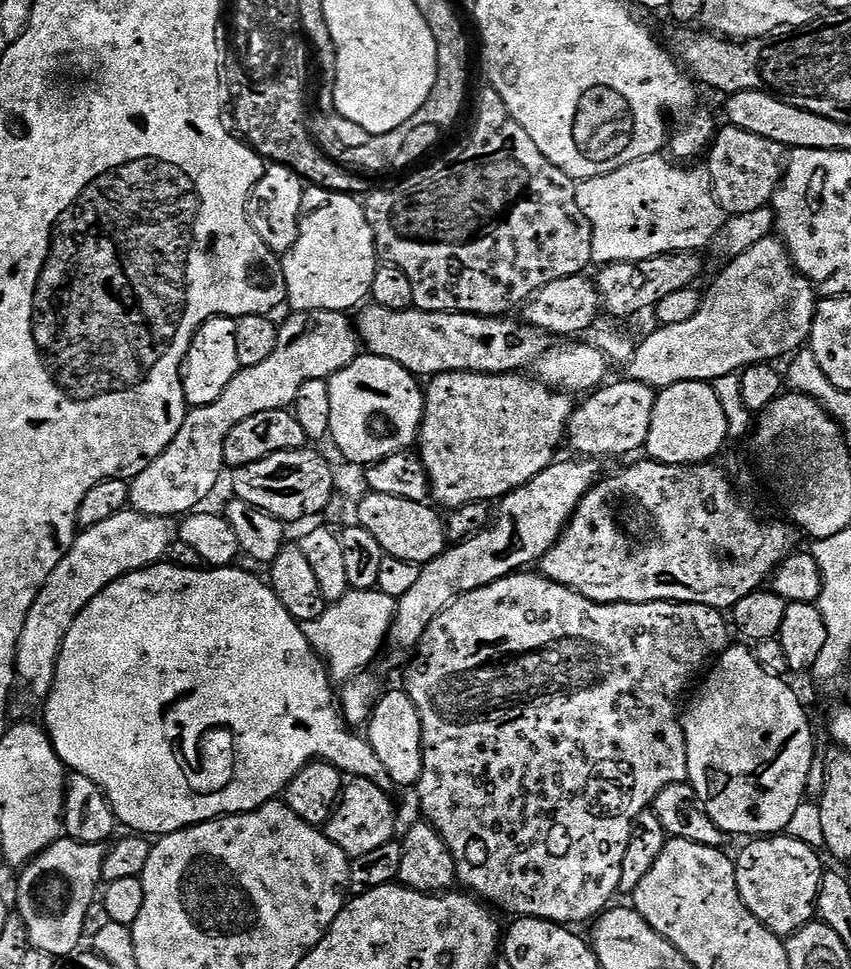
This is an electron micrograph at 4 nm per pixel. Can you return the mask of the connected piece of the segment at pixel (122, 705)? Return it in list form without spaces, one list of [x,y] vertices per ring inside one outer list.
[[[161,562],[126,574],[110,582],[106,590],[84,607],[82,614],[74,618],[74,626],[70,626],[62,642],[60,656],[56,659],[56,677],[43,701],[43,727],[65,769],[86,774],[86,778],[90,778],[90,782],[94,782],[94,786],[101,788],[108,797],[117,821],[141,837],[168,836],[172,832],[181,832],[183,828],[204,824],[207,820],[218,820],[221,816],[253,812],[264,804],[273,803],[290,781],[313,762],[333,764],[342,774],[352,778],[378,782],[385,777],[382,762],[378,762],[374,750],[368,747],[367,739],[363,735],[355,736],[352,733],[355,731],[344,720],[337,693],[332,693],[334,681],[328,675],[324,661],[310,646],[301,621],[294,619],[286,606],[278,602],[278,594],[274,594],[271,583],[263,579],[260,581],[254,573],[240,567],[180,568],[171,562]]]

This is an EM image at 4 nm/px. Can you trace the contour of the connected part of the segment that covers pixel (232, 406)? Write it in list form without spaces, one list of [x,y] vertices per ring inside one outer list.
[[[292,312],[285,324],[279,325],[278,346],[274,346],[274,354],[266,358],[258,366],[241,368],[236,377],[222,390],[222,398],[218,402],[210,402],[210,406],[192,408],[182,422],[182,430],[174,434],[174,442],[142,470],[142,474],[131,477],[128,489],[128,499],[133,512],[140,512],[144,516],[166,516],[180,518],[191,514],[201,507],[200,504],[216,488],[220,480],[220,471],[225,471],[224,447],[226,434],[238,426],[238,422],[246,422],[246,418],[254,418],[254,414],[262,414],[262,410],[291,409],[292,403],[298,398],[298,390],[308,380],[327,380],[338,370],[346,367],[351,360],[355,360],[362,352],[362,341],[356,335],[353,321],[342,312]]]

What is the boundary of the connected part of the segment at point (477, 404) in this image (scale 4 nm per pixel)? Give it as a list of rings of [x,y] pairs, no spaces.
[[[444,372],[441,376],[433,376],[427,381],[424,388],[424,417],[420,423],[420,435],[418,437],[418,455],[420,461],[428,471],[428,483],[432,485],[432,496],[440,499],[445,504],[445,509],[460,508],[463,504],[486,500],[489,502],[499,501],[510,495],[515,488],[521,488],[530,478],[534,478],[542,470],[546,470],[549,464],[557,459],[556,451],[560,444],[565,443],[568,430],[568,419],[574,411],[574,400],[569,393],[561,392],[540,383],[539,379],[528,374],[504,372],[500,376],[487,376],[481,372]]]

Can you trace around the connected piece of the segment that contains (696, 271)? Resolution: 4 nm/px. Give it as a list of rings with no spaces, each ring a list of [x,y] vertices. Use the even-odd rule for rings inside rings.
[[[677,252],[671,256],[655,256],[638,262],[618,262],[617,264],[605,264],[599,269],[600,273],[594,276],[596,289],[600,292],[600,302],[605,313],[612,316],[636,316],[639,312],[655,309],[662,298],[669,294],[675,294],[683,288],[693,287],[700,276],[700,259],[695,252]]]

